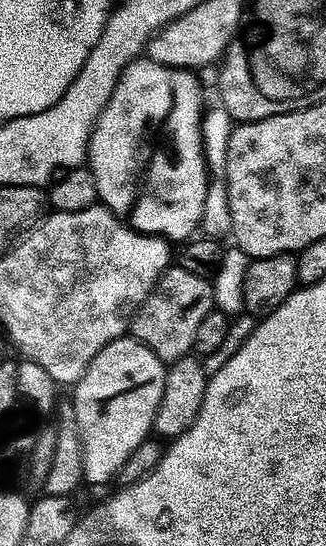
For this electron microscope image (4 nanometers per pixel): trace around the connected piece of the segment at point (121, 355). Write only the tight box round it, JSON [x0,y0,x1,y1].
[74,336,168,486]

